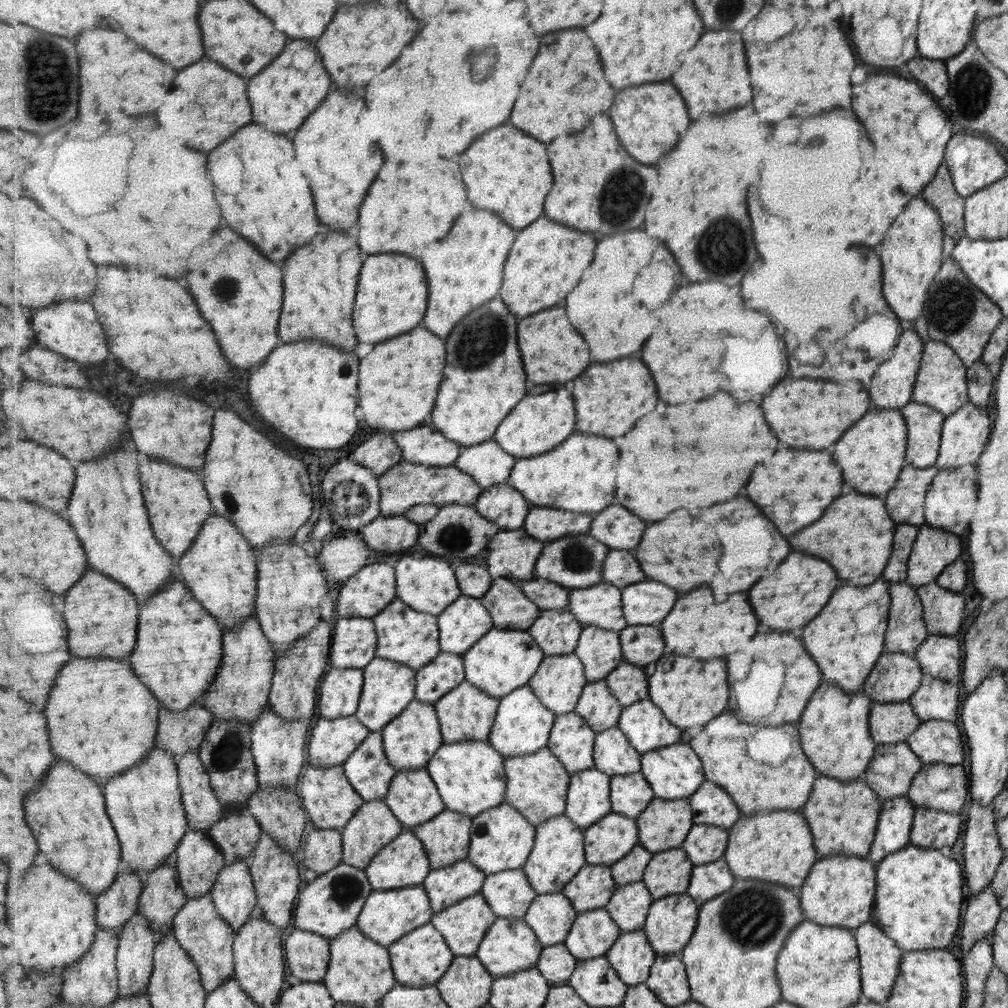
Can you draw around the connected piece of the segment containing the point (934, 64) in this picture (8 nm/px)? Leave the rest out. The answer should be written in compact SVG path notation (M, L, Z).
M921 56L911 58L905 64L909 76L913 80L917 80L919 84L923 84L923 88L927 92L931 92L937 98L943 98L947 94L947 73L944 61L941 60L925 60Z

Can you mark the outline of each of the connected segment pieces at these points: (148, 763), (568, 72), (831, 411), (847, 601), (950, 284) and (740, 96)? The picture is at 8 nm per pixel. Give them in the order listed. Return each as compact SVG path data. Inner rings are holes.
M156 747L139 764L128 771L113 776L107 782L104 792L107 811L120 837L124 867L139 872L145 877L174 857L178 844L182 842L190 826L182 801L180 769L173 753Z
M565 30L545 36L535 66L521 90L521 100L517 100L517 108L513 110L511 124L525 128L525 132L533 132L541 142L553 142L561 134L585 130L597 114L609 110L615 102L615 90L605 80L605 72L599 76L595 70L603 70L603 64L587 32ZM583 80L595 80L597 86L591 92L581 92Z
M787 378L767 396L761 404L765 408L765 418L773 424L773 432L781 436L789 448L799 450L823 450L833 444L845 428L849 428L861 414L869 408L869 398L863 386L853 380L845 386L821 382L821 380L803 380L803 378Z
M883 578L857 590L855 586L841 586L833 592L833 600L821 608L821 616L803 628L801 640L805 640L805 648L813 652L813 660L817 660L815 663L823 674L823 681L841 686L845 692L858 691L864 685L884 649L889 601L888 582Z
M951 256L941 264L939 272L935 273L927 294L920 315L927 322L929 338L945 343L965 367L971 366L980 358L985 343L1001 320L1002 314L997 305L969 282Z
M725 30L725 32L705 34L701 38L701 44L697 44L697 48L681 54L681 70L673 76L671 82L677 84L677 88L681 88L681 94L685 96L685 100L689 100L689 114L693 116L693 120L697 120L703 112L725 114L729 110L743 108L749 103L759 110L761 118L765 118L765 120L769 118L763 114L763 112L767 112L767 108L765 108L767 102L757 98L757 92L755 92L755 80L753 80L753 72L747 64L747 52L745 52L741 32Z

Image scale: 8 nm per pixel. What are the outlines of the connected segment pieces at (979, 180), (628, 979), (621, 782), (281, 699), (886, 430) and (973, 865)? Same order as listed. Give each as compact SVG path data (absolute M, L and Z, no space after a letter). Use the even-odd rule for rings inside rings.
M953 134L949 138L942 164L945 164L949 171L955 192L964 200L973 194L972 192L999 180L1005 172L1005 160L995 152L991 144L973 136L959 136L959 134Z
M644 929L624 932L607 954L625 984L645 983L659 954Z
M642 772L612 776L614 812L637 819L655 798L656 793Z
M321 620L317 629L309 635L303 636L303 639L297 641L295 645L283 657L276 660L276 671L274 672L273 688L270 693L270 708L275 708L276 713L286 720L304 720L311 722L317 708L317 688L319 688L319 678L321 672L325 672L327 664L331 660L331 642L333 642L333 628L327 622Z
M875 409L865 414L837 444L833 444L833 456L837 456L837 464L845 468L845 482L857 490L871 496L883 494L893 488L897 475L904 462L906 447L906 426L904 418L895 409Z
M974 800L968 810L965 834L963 834L963 868L965 871L965 884L969 889L969 894L975 896L981 889L990 884L990 880L995 874L997 865L1002 859L1002 852L997 840L995 825L993 824L992 806L986 804L982 806Z

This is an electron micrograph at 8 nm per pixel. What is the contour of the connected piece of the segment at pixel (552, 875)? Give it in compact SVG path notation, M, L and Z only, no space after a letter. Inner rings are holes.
M566 814L546 820L536 827L536 843L523 869L538 895L564 893L565 886L587 863L584 831Z

